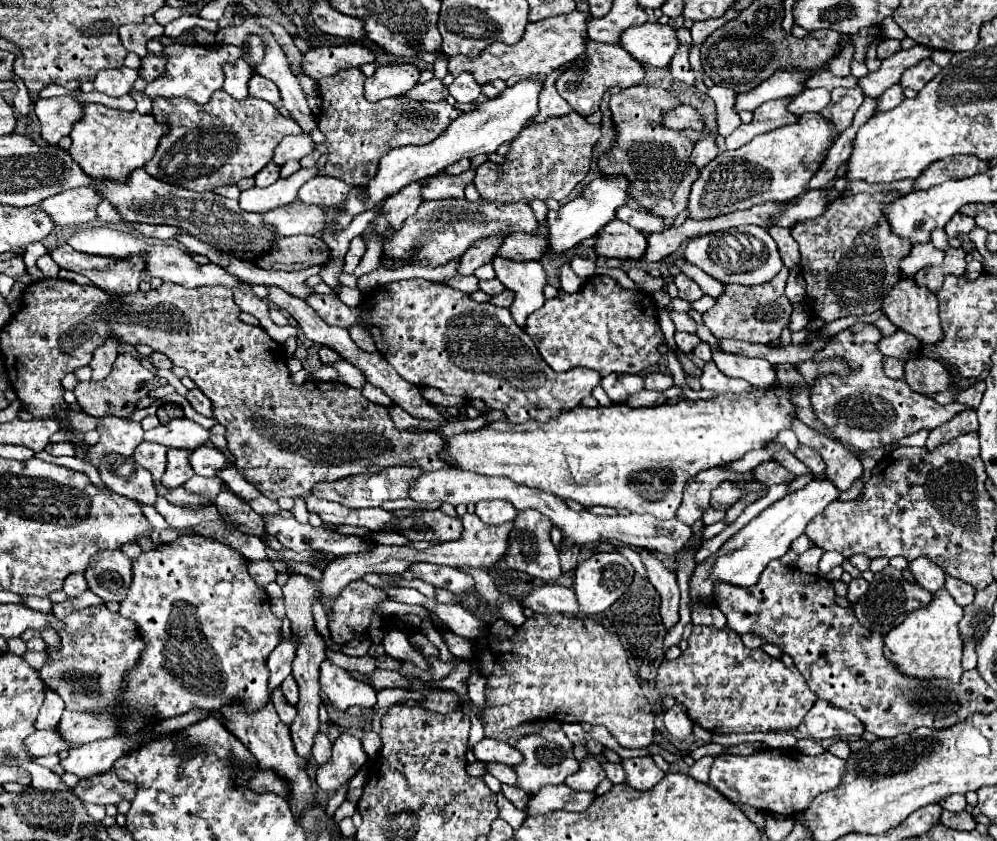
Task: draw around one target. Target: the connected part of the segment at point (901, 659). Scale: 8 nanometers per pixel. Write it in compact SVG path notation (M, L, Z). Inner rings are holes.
M946 588L932 594L932 602L920 610L908 614L908 618L886 634L884 654L914 678L948 678L958 682L962 676L962 636L958 622L962 620L962 608L954 602Z

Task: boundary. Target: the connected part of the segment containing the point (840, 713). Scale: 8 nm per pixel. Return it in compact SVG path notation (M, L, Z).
M818 700L800 722L798 732L804 738L812 740L826 740L826 738L848 740L850 736L864 734L864 726L856 716L848 714L846 710L840 710L826 700Z

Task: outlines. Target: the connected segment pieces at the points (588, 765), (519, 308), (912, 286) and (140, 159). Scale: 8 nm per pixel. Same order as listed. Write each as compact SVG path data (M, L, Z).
M588 754L588 756L580 762L580 770L578 770L576 774L572 774L572 776L566 778L566 784L568 784L572 790L592 792L592 790L600 784L600 780L604 780L604 778L606 778L606 774L604 774L600 762L598 762L592 754Z
M494 258L496 278L506 286L506 290L514 292L514 302L510 306L514 322L524 328L528 314L542 308L544 304L544 286L546 274L540 262L504 262L502 258Z
M900 276L898 284L884 298L882 312L888 316L888 320L896 328L916 336L922 344L936 344L940 340L942 330L940 330L940 320L938 320L938 300L936 300L936 294L930 292L926 286L916 286L916 280L912 276Z
M84 104L82 118L74 122L70 138L72 146L68 148L74 162L90 178L112 178L124 180L136 168L142 168L144 162L152 158L160 138L168 132L168 126L158 124L152 114L140 114L138 110L112 110L102 104Z

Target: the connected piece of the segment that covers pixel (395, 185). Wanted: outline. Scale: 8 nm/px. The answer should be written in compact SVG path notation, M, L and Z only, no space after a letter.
M522 80L516 86L506 88L504 94L500 94L500 98L488 100L484 104L478 104L478 108L472 112L460 114L460 118L456 118L452 122L452 126L448 126L448 130L444 130L444 134L440 134L440 138L436 138L436 142L430 142L424 146L402 146L402 148L390 150L388 154L384 154L380 158L376 174L366 184L356 186L346 196L346 202L342 206L326 208L324 230L338 234L354 220L356 214L372 210L382 200L398 194L410 182L416 182L420 178L428 178L428 174L440 174L446 166L458 162L460 158L474 158L478 154L496 152L496 148L500 144L514 140L520 134L520 130L538 114L540 90L542 90L542 84L538 84L534 80Z

